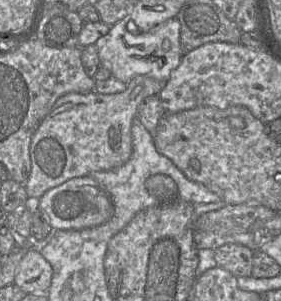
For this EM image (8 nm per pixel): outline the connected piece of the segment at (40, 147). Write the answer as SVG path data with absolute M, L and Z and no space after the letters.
M138 75L128 84L125 91L116 94L68 93L61 96L35 131L30 145L31 172L25 184L27 195L38 200L46 191L65 181L89 176L95 171L108 171L125 164L133 152L132 123L138 117L140 103L151 95L159 95L166 82L147 75Z

